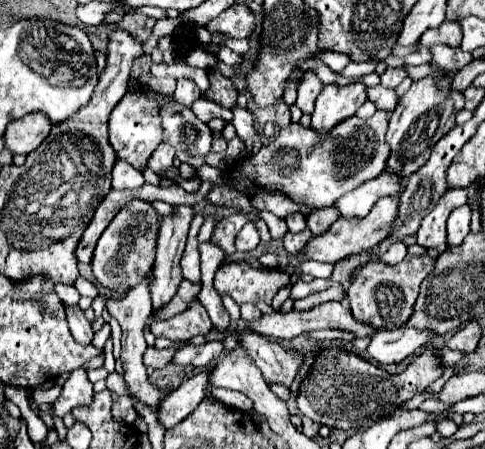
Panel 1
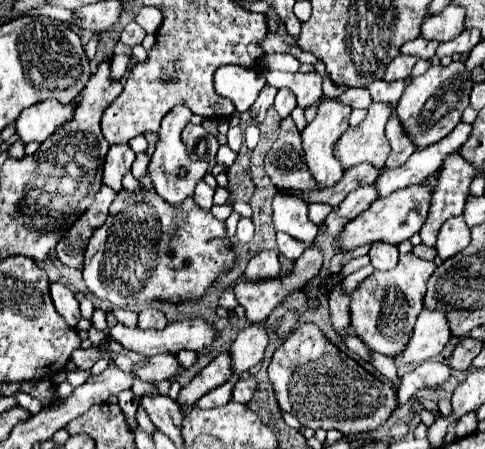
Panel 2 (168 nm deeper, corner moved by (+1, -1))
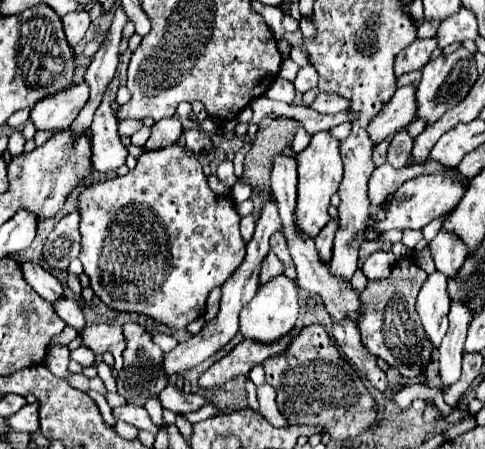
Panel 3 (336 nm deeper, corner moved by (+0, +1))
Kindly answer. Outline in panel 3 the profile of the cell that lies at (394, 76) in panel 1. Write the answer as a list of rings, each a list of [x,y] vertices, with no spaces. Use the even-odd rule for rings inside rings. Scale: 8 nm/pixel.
[[[416,38],[408,48],[404,48],[398,56],[396,56],[396,62],[394,62],[394,72],[396,76],[402,76],[406,72],[412,72],[412,70],[420,70],[428,64],[432,52],[436,50],[436,38]]]

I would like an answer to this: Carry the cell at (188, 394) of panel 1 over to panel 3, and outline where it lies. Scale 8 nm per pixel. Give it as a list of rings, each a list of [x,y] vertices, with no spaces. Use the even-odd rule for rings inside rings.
[[[286,334],[284,338],[280,338],[280,342],[274,342],[272,346],[260,346],[260,342],[244,340],[200,378],[200,386],[212,388],[232,380],[238,374],[246,376],[256,364],[262,364],[266,358],[272,358],[272,354],[284,354],[288,342],[292,342],[290,334]]]

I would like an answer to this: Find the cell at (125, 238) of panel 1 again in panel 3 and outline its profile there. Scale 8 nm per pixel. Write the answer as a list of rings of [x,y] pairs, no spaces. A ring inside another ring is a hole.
[[[172,144],[172,146],[166,146],[166,148],[160,148],[160,150],[146,150],[138,162],[136,162],[136,168],[130,170],[128,174],[124,176],[116,176],[114,180],[98,180],[98,182],[92,182],[90,186],[86,186],[80,196],[78,196],[78,210],[80,210],[80,260],[82,260],[82,266],[84,266],[84,272],[88,274],[90,278],[90,288],[94,290],[94,294],[112,310],[118,310],[118,312],[136,312],[136,314],[144,314],[148,318],[152,318],[154,322],[158,324],[164,324],[168,328],[174,328],[174,330],[180,330],[180,328],[186,328],[188,322],[192,320],[198,320],[202,314],[204,314],[204,308],[206,308],[206,298],[210,294],[210,290],[214,290],[216,286],[222,286],[226,282],[226,278],[240,266],[240,262],[244,260],[244,254],[246,254],[246,244],[240,236],[240,230],[238,230],[238,224],[240,224],[240,216],[236,212],[236,204],[234,200],[230,200],[226,194],[218,196],[210,190],[208,186],[208,180],[202,172],[202,164],[198,162],[198,158],[192,154],[192,150],[188,150],[186,146],[178,146],[178,144]]]

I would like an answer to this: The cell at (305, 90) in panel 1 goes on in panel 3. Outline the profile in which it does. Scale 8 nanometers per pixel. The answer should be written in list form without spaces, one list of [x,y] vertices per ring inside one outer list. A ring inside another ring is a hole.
[[[308,64],[308,66],[304,66],[304,68],[298,70],[296,80],[294,80],[294,86],[296,86],[298,92],[306,92],[306,90],[310,90],[310,88],[314,88],[318,84],[316,78],[318,78],[316,68],[312,64]]]

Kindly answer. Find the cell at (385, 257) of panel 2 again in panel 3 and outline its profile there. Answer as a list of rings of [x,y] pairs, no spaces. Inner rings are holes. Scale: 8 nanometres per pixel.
[[[374,252],[366,258],[362,272],[368,280],[380,280],[380,278],[386,278],[390,274],[394,262],[396,262],[396,258],[392,252]]]

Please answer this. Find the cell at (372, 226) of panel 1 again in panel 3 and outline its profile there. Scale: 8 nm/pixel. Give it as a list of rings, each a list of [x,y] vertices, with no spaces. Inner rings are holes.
[[[422,174],[418,178],[412,178],[408,182],[404,182],[396,194],[388,200],[386,204],[386,220],[378,222],[376,224],[376,230],[390,230],[390,228],[400,228],[400,230],[406,230],[406,228],[412,228],[412,230],[422,230],[430,220],[434,218],[440,218],[446,212],[450,212],[458,202],[460,198],[464,196],[464,180],[454,180],[450,176],[444,176],[444,174]]]

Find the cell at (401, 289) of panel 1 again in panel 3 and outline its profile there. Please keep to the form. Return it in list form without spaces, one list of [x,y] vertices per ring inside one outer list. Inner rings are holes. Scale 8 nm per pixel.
[[[404,258],[396,262],[388,278],[368,282],[366,290],[362,292],[362,316],[358,324],[362,344],[368,348],[370,354],[382,358],[388,366],[398,368],[404,378],[414,378],[422,374],[434,352],[432,342],[428,342],[428,336],[424,334],[420,318],[414,310],[418,290],[426,278],[428,274],[412,258]]]

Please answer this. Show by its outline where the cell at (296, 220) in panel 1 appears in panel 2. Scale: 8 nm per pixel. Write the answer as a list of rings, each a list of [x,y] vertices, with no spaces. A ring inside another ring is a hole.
[[[277,194],[273,200],[273,224],[279,232],[285,232],[305,244],[311,244],[317,236],[317,226],[307,218],[307,204],[289,194]]]

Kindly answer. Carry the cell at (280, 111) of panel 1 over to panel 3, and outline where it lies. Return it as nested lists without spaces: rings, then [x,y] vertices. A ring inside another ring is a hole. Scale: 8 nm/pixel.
[[[278,76],[278,78],[272,82],[272,86],[266,90],[266,96],[268,96],[270,100],[280,100],[280,102],[288,102],[288,104],[290,104],[290,102],[294,100],[294,84]]]

